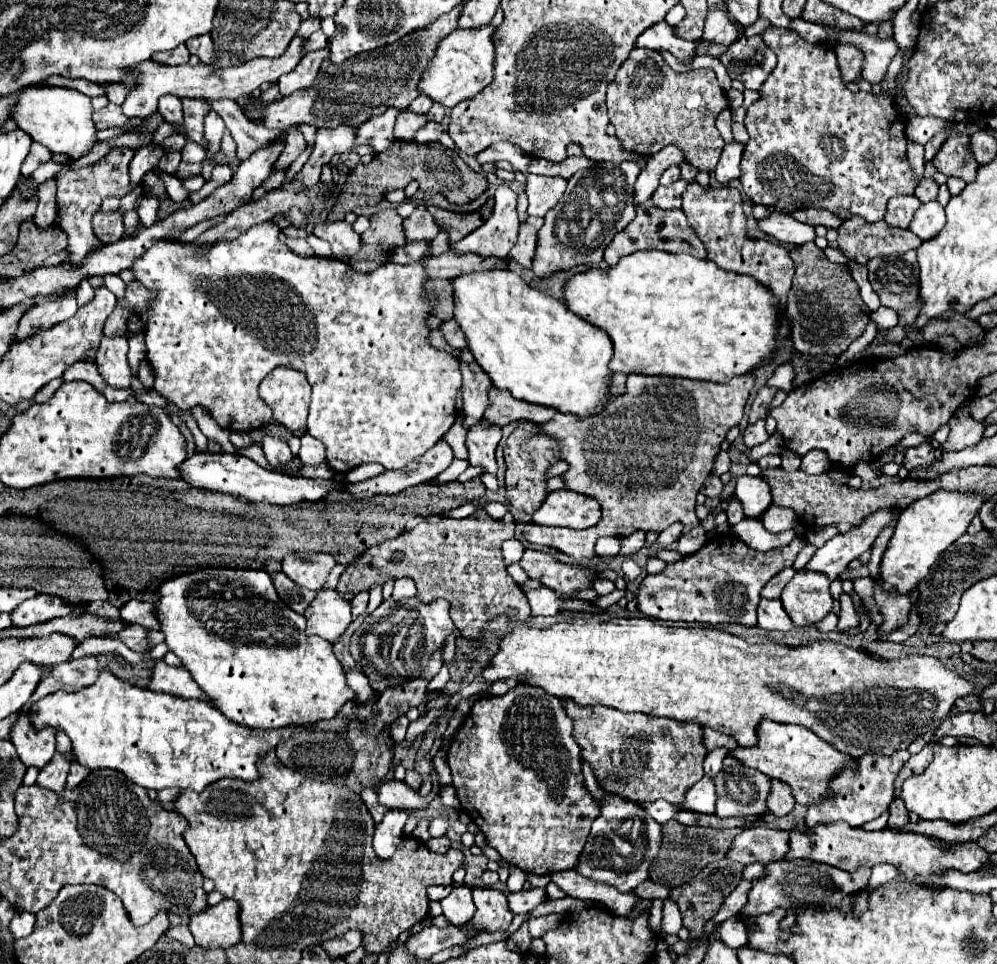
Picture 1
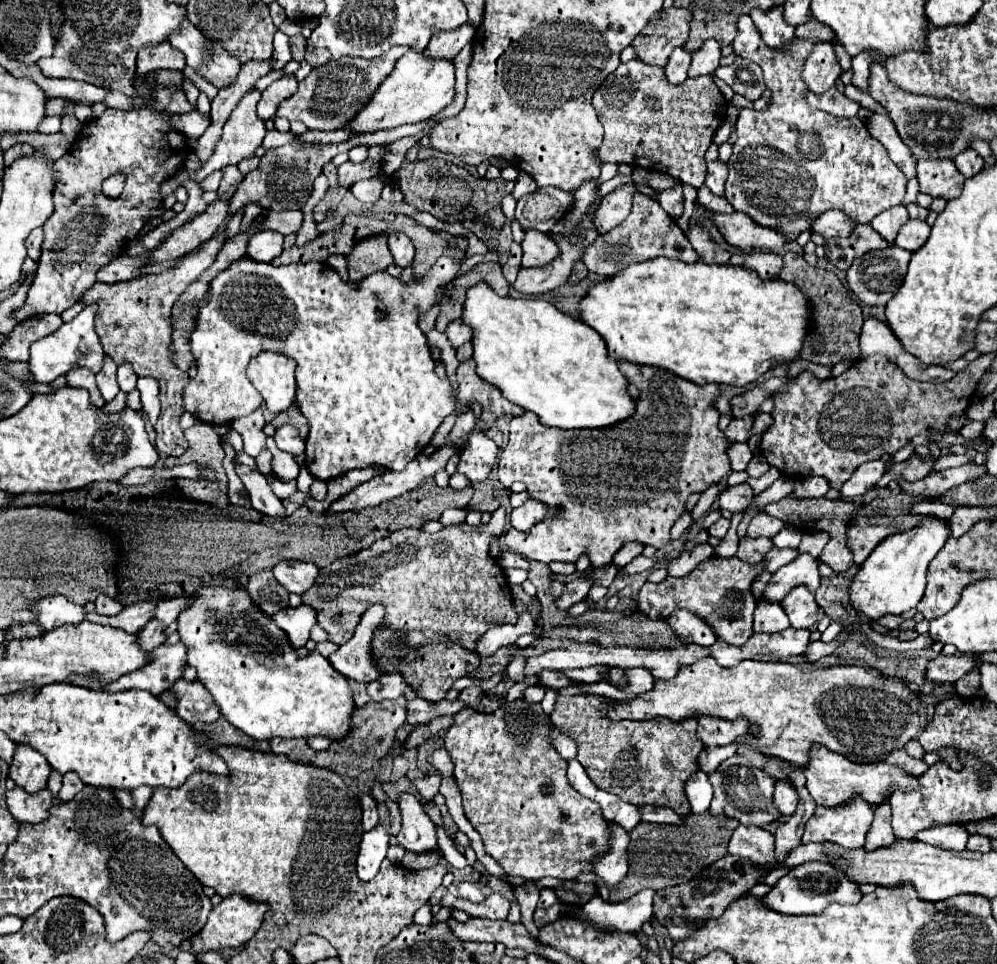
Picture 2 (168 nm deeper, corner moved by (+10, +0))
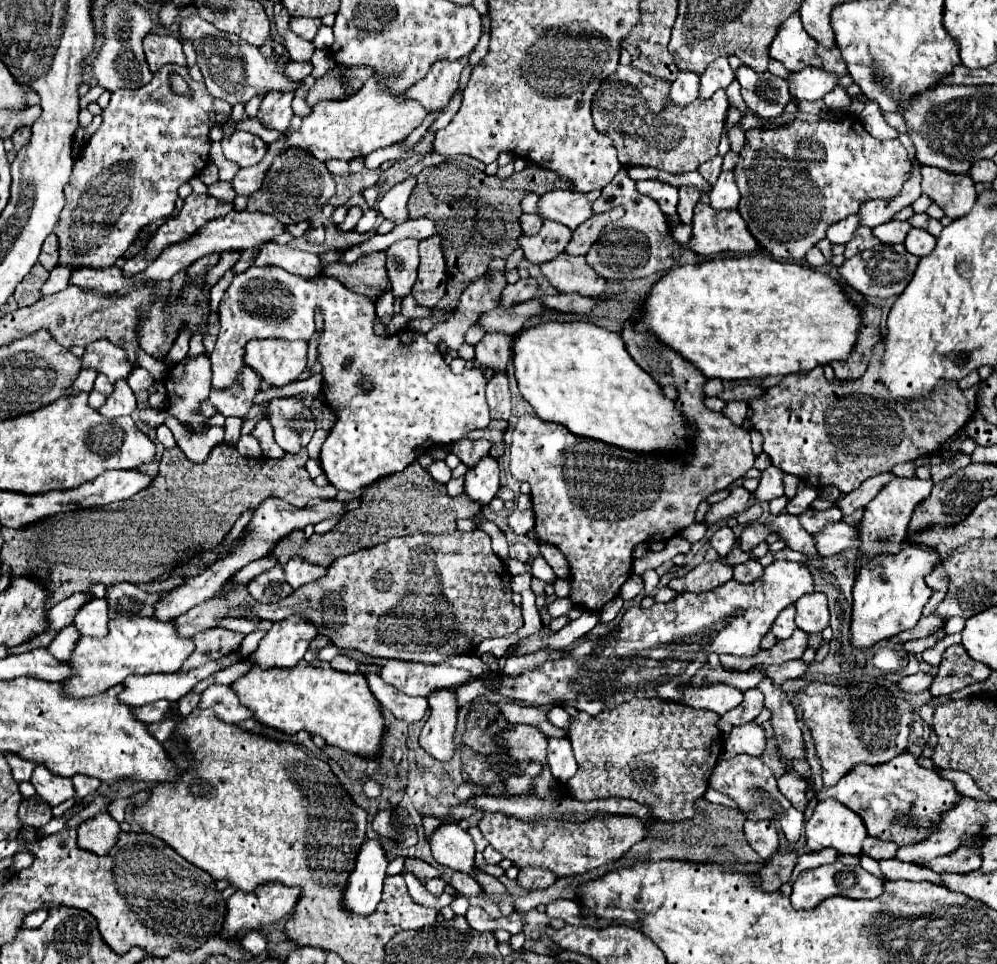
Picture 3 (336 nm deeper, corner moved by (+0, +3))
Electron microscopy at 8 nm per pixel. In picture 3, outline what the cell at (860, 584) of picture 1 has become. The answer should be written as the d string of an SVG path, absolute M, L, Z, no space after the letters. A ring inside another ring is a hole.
M921 616L921 620L917 622L917 626L915 628L911 628L911 630L903 630L899 636L897 636L897 640L899 642L905 642L905 640L913 640L913 638L925 638L927 634L931 634L933 630L937 630L937 628L943 628L943 620L941 618L937 618L937 616Z

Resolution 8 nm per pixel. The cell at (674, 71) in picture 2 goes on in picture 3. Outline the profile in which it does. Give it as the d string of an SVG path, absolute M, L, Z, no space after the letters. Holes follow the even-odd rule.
M681 70L671 86L671 100L679 106L693 102L699 96L699 74L691 70Z

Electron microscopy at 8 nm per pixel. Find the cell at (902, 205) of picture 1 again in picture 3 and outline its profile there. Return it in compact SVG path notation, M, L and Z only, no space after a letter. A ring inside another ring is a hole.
M889 220L885 224L879 224L873 228L873 234L883 242L883 244L901 244L907 236L907 232L911 230L909 220L899 222L899 220Z

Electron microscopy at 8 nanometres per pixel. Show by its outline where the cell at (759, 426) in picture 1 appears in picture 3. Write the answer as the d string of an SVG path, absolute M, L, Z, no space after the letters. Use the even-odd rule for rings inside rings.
M739 400L739 402L729 402L727 404L727 408L723 410L723 414L735 424L735 426L743 426L743 422L745 422L745 418L747 418L747 402L743 402L743 400Z

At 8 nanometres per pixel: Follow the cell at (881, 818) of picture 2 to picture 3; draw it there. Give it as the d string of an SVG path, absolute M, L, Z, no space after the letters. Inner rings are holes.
M869 838L867 842L863 842L863 852L875 860L879 858L895 858L897 852L897 844L889 842L889 840L879 840L879 838Z

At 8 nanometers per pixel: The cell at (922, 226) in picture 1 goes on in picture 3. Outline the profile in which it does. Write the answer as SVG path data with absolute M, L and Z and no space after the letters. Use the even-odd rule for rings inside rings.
M911 228L907 238L905 238L905 248L915 254L915 256L927 256L933 248L935 248L935 236L931 236L927 230L923 228Z

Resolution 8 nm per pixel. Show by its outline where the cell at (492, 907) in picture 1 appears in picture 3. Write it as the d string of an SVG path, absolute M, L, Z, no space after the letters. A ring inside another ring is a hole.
M455 872L455 874L451 876L451 886L453 886L459 894L463 894L463 896L467 896L467 898L477 896L477 894L481 892L481 886L477 884L477 880L471 878L469 874L463 874L463 872Z

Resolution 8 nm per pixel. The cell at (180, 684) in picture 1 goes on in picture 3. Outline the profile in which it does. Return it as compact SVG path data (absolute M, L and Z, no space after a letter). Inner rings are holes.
M217 684L209 686L201 694L197 708L201 710L211 708L217 714L217 718L227 724L237 724L239 720L251 718L251 712L245 706L241 706L241 702L237 700L235 692L229 686L217 686Z

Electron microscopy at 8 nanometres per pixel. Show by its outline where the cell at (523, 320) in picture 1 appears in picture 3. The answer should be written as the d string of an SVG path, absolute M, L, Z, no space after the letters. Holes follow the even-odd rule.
M543 322L529 326L513 338L515 378L523 398L533 406L535 414L547 422L563 424L577 436L595 438L619 448L635 452L681 452L687 454L693 430L673 408L673 400L661 394L661 386L633 362L627 354L621 334L599 328L591 322Z

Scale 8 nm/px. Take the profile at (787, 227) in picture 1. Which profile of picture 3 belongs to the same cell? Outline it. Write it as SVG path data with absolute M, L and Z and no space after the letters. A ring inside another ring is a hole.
M633 166L629 168L629 178L633 180L659 180L665 184L671 184L677 188L681 186L699 186L701 188L701 200L695 204L695 216L693 216L693 238L689 242L689 248L695 250L697 254L717 254L717 252L759 252L761 244L753 238L749 232L745 220L737 210L715 210L709 204L709 190L711 184L699 174L699 172L687 172L687 174L667 174L663 170L655 170L649 166Z

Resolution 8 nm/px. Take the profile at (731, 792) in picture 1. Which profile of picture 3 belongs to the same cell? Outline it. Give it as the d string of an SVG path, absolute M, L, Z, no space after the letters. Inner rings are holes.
M737 754L729 760L719 760L709 778L709 786L731 796L739 804L739 810L747 820L775 822L775 826L779 826L789 836L789 842L799 840L799 834L801 834L803 822L805 822L803 814L799 810L795 810L791 806L791 802L779 792L775 774L771 772L771 768L767 768L761 762L761 758L749 756L749 754Z

